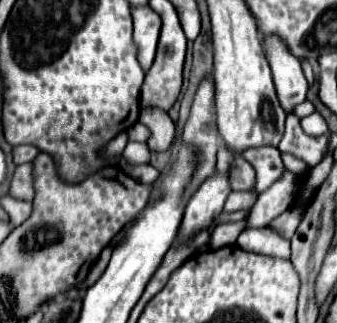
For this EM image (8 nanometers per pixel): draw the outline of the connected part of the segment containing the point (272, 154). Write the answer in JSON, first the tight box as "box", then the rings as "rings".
{"box":[239,147,283,193],"rings":[[[257,147],[257,149],[245,149],[239,153],[243,159],[247,159],[253,169],[257,171],[257,193],[265,191],[279,175],[283,173],[283,161],[280,151],[275,147]]]}

